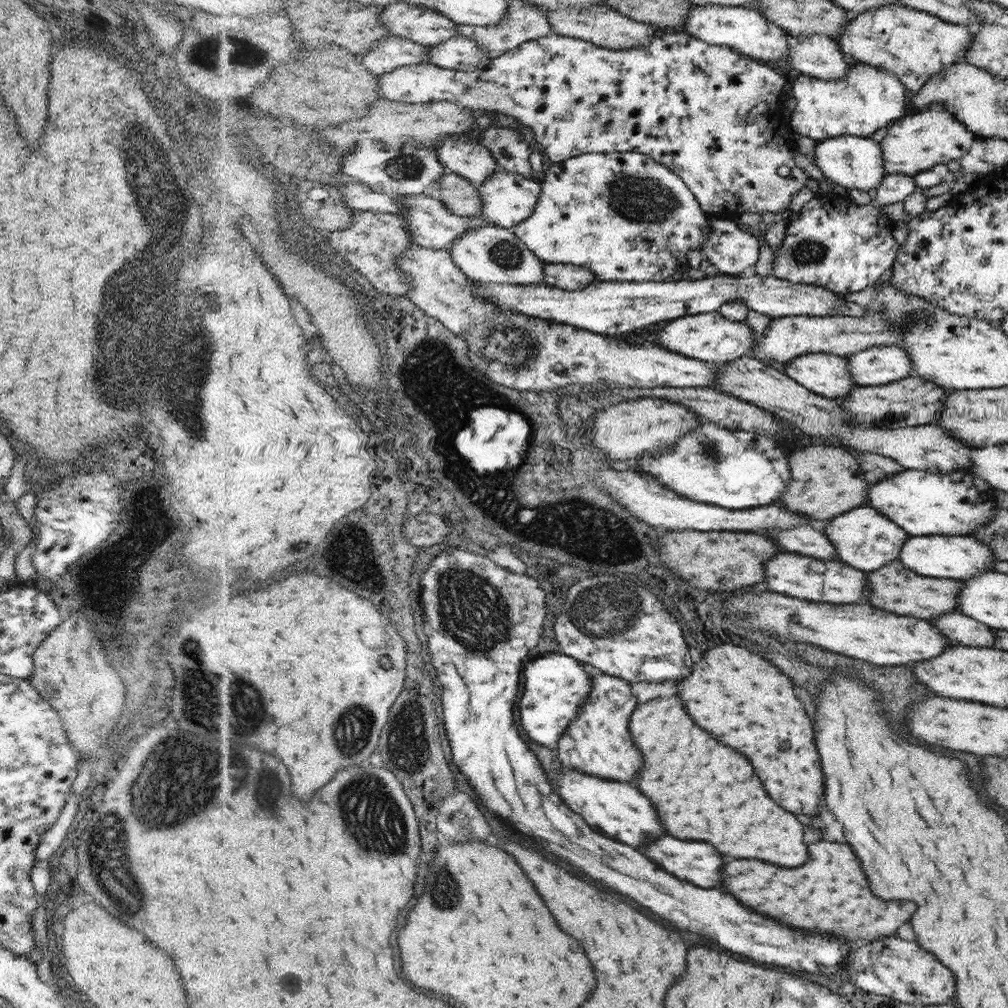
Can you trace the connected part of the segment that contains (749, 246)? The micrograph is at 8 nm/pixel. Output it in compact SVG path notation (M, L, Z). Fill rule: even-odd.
M710 217L711 238L704 239L701 254L705 260L713 264L721 274L737 276L748 266L756 266L760 245L758 238L742 229L733 221L724 218Z

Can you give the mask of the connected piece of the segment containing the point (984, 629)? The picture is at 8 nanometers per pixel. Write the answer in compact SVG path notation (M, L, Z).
M950 611L930 620L953 644L969 647L995 647L996 629L990 628L971 616Z

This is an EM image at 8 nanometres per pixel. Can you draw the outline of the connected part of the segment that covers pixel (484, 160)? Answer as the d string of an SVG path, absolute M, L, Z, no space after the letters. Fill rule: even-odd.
M448 135L442 139L438 148L439 158L447 168L470 182L479 185L488 175L500 170L490 150L482 144L468 142L468 136Z

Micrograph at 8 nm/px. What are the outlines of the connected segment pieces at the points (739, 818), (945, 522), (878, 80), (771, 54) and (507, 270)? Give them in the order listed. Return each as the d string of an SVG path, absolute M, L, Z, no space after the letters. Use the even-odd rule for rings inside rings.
M678 696L638 704L631 716L631 734L644 760L648 760L648 764L644 764L644 772L639 774L640 780L635 780L636 786L644 796L652 796L652 804L660 808L660 820L664 820L664 828L668 828L670 836L716 844L716 848L720 848L728 858L744 856L768 860L770 864L780 864L784 868L796 868L808 860L808 850L802 842L802 824L794 814L782 810L770 800L750 762L742 754L720 744L690 720ZM690 778L698 778L692 786L694 790L688 790L684 782Z
M904 469L888 475L875 484L869 483L866 504L879 509L911 536L962 536L975 534L996 515L995 491L980 493L974 486L973 475L966 470L951 473L931 473Z
M856 60L852 61L850 72L843 80L798 76L790 84L796 99L796 106L787 112L791 128L815 141L840 135L870 138L888 122L906 116L906 87L894 73Z
M696 5L689 9L682 28L688 36L707 41L708 44L724 45L759 62L772 62L780 67L788 65L788 51L791 50L793 37L788 34L786 29L780 28L778 24L772 24L766 16L755 9Z
M495 225L492 226L479 226L479 228L468 229L468 234L460 237L456 240L456 247L452 247L450 250L456 264L466 273L470 281L481 283L504 283L504 284L537 284L542 282L542 271L544 271L544 265L546 262L540 260L538 256L534 256L531 250L528 250L528 246L520 240L511 229L501 228Z

